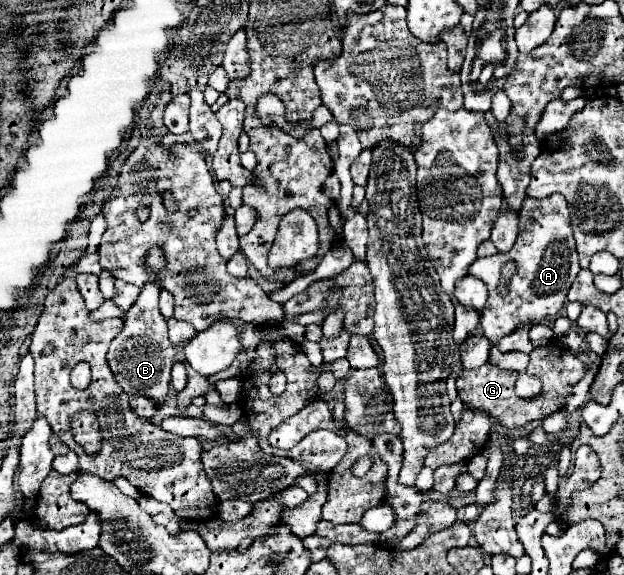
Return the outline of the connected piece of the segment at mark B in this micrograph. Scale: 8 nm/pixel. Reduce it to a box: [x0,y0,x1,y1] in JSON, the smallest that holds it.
[108,284,174,404]

